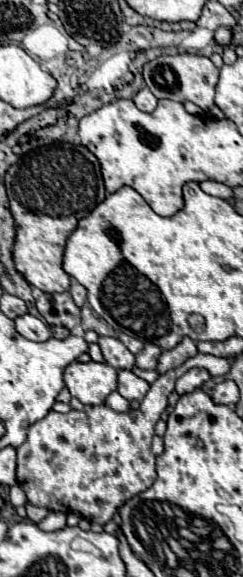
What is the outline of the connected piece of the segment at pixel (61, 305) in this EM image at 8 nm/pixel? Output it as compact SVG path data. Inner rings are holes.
M68 292L42 294L36 300L36 308L52 326L66 326L68 330L72 330L80 324L80 308L72 302Z

